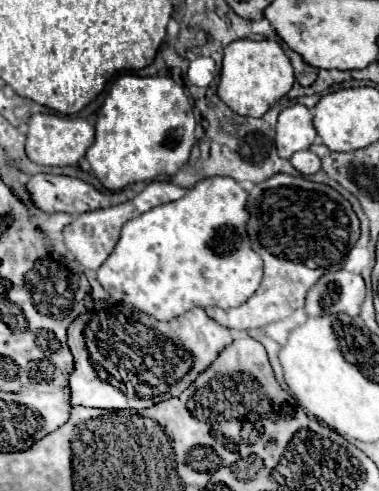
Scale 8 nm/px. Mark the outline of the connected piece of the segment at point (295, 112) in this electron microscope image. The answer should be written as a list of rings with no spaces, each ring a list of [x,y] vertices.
[[[294,104],[280,112],[274,138],[280,158],[292,158],[294,152],[308,150],[314,138],[316,130],[312,126],[312,112],[306,106]]]

